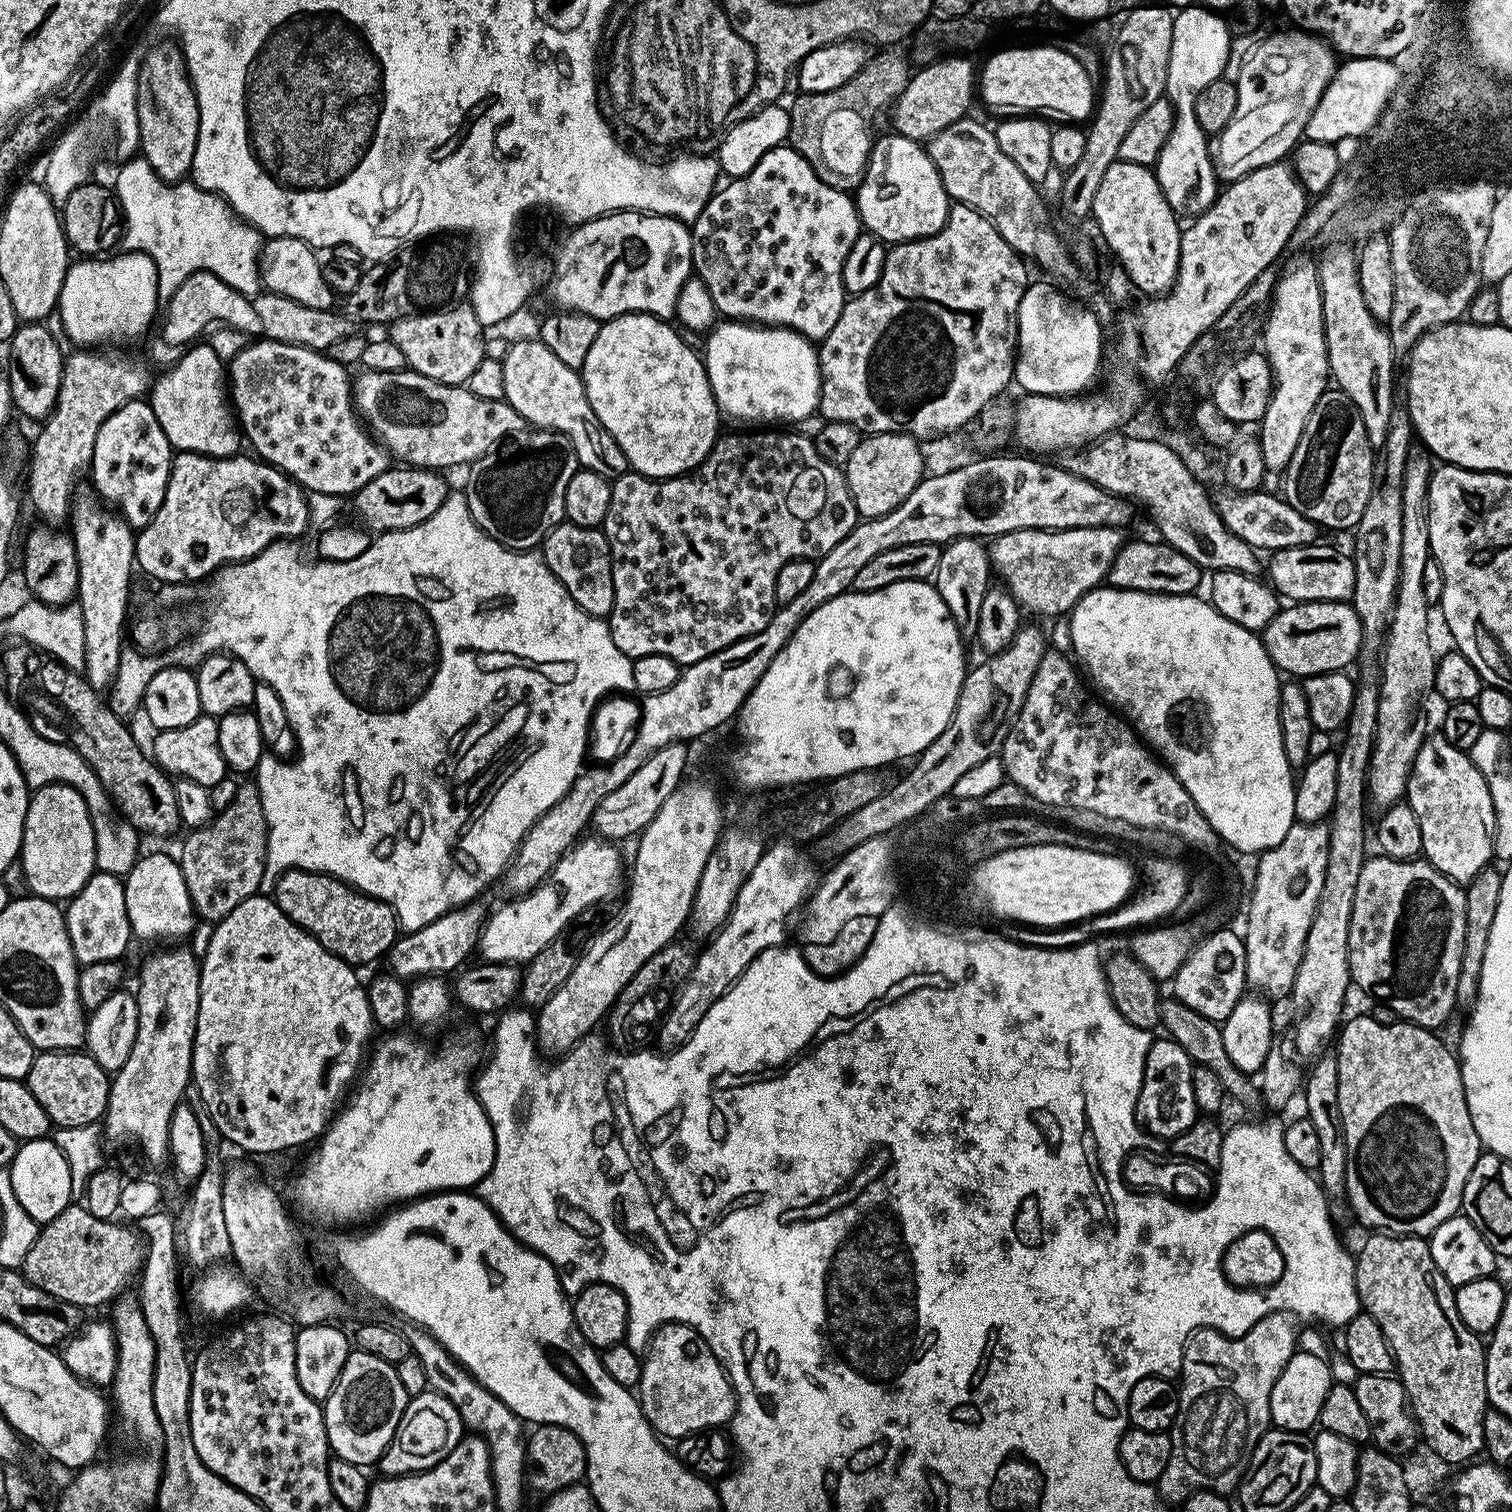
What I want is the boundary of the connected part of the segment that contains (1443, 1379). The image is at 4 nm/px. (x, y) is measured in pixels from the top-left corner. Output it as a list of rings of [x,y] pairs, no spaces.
[[[1383,1230],[1377,1231],[1364,1245],[1360,1248],[1360,1253],[1355,1253],[1356,1262],[1356,1289],[1358,1290],[1358,1298],[1360,1299],[1360,1307],[1363,1311],[1368,1312],[1374,1318],[1374,1322],[1378,1322],[1378,1326],[1382,1330],[1382,1334],[1386,1338],[1386,1342],[1392,1347],[1392,1358],[1395,1367],[1398,1369],[1399,1379],[1404,1382],[1404,1389],[1408,1392],[1409,1397],[1413,1401],[1421,1400],[1422,1403],[1428,1404],[1428,1412],[1432,1416],[1436,1416],[1436,1441],[1434,1441],[1435,1449],[1444,1457],[1449,1466],[1464,1466],[1469,1462],[1475,1461],[1477,1457],[1484,1452],[1484,1431],[1482,1430],[1482,1422],[1484,1421],[1484,1413],[1486,1411],[1486,1382],[1484,1381],[1484,1353],[1485,1345],[1482,1343],[1481,1337],[1462,1322],[1462,1318],[1458,1318],[1458,1306],[1456,1305],[1456,1293],[1453,1285],[1434,1266],[1434,1258],[1430,1254],[1430,1246],[1428,1240],[1423,1236],[1397,1236],[1389,1234]]]

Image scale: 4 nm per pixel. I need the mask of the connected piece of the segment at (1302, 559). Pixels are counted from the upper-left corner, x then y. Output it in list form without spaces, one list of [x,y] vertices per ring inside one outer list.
[[[1317,542],[1297,548],[1277,548],[1271,553],[1272,561],[1267,561],[1266,576],[1281,597],[1292,602],[1309,600],[1351,601],[1354,594],[1354,574],[1356,562],[1351,555],[1339,552],[1328,544]]]

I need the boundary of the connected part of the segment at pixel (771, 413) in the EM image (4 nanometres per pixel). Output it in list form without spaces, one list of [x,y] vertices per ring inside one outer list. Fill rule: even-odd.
[[[725,319],[707,333],[702,359],[716,405],[740,426],[796,426],[820,407],[820,358],[813,341],[791,328]]]

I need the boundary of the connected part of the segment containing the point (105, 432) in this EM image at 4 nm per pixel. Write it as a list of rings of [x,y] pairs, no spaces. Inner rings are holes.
[[[137,398],[124,403],[106,422],[102,422],[102,430],[98,430],[98,438],[92,447],[90,465],[91,487],[109,509],[115,510],[124,517],[125,522],[133,530],[145,528],[158,514],[158,506],[162,506],[162,498],[166,498],[166,486],[172,469],[174,449],[166,438],[162,426],[158,426],[158,418],[154,418],[151,403]]]

